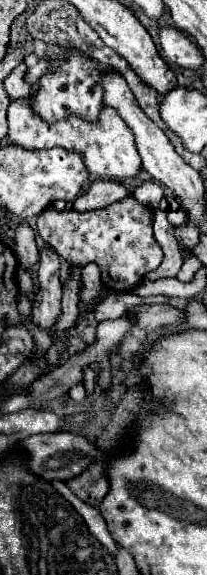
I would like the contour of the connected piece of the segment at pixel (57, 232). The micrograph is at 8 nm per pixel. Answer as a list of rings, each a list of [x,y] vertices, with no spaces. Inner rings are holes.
[[[132,195],[116,201],[104,209],[78,213],[74,209],[56,211],[44,209],[36,221],[38,235],[56,249],[72,267],[84,267],[96,263],[102,273],[102,283],[110,291],[130,291],[146,273],[154,271],[162,263],[162,249],[152,235],[152,209],[138,203]]]

